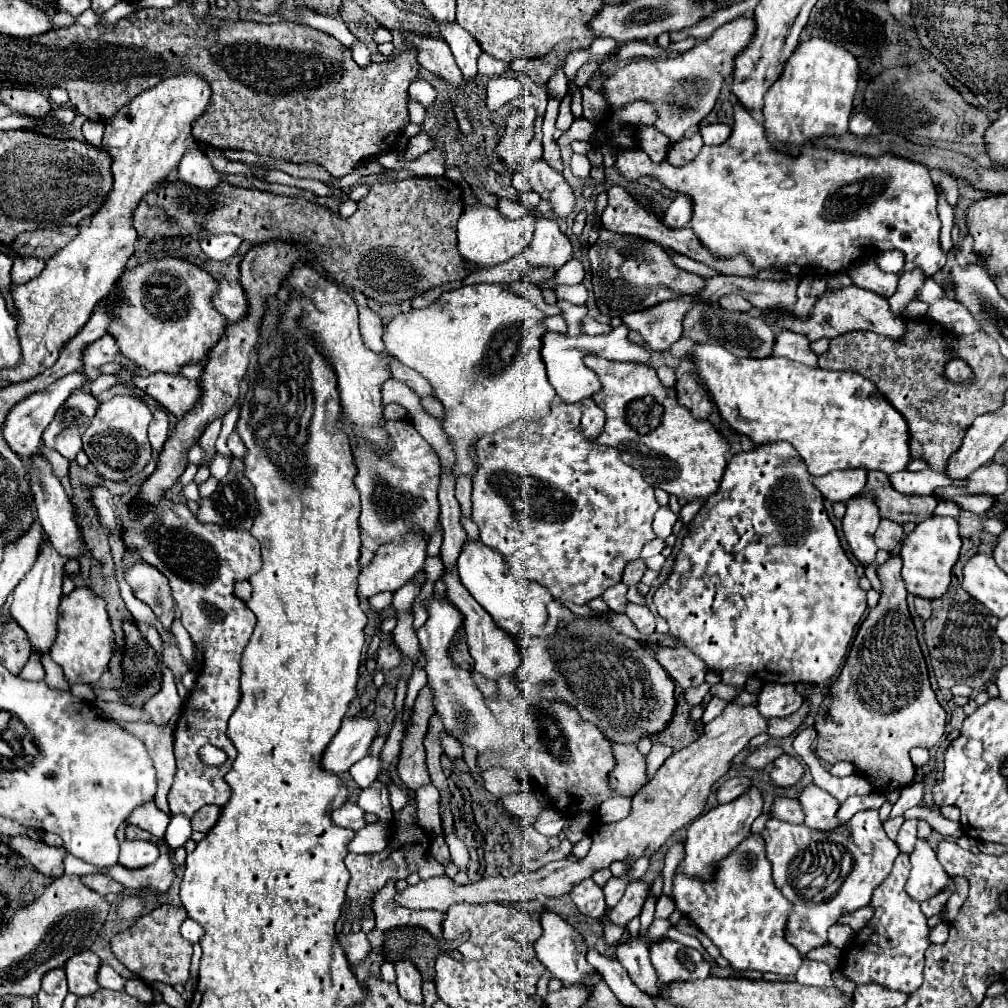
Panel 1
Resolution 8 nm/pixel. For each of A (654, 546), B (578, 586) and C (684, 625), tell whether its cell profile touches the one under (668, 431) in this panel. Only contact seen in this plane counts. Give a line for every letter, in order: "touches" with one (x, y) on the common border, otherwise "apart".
A: apart
B: touches (616, 448)
C: touches (713, 494)

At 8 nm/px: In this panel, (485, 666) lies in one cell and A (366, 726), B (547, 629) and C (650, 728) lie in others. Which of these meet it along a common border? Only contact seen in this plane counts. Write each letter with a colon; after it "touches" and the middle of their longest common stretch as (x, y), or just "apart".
A: apart
B: touches (482, 606)
C: touches (521, 655)

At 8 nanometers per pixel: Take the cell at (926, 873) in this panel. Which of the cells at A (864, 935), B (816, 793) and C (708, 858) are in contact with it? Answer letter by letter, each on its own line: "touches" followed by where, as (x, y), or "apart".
A: touches (907, 881)
B: apart
C: apart

